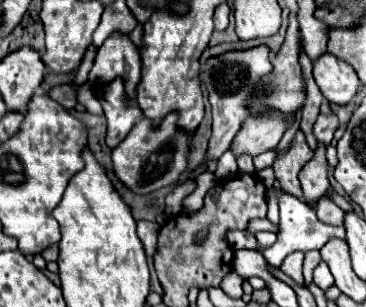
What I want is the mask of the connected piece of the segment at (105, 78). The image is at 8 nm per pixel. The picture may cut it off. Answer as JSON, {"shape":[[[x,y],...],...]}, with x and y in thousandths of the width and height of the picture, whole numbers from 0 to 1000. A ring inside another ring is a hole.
{"shape":[[[311,101],[268,160],[257,192],[257,218],[246,231],[246,270],[279,277],[317,251],[344,264],[344,303],[361,309],[372,277],[383,270],[388,192],[377,153],[355,134],[344,107]]]}

